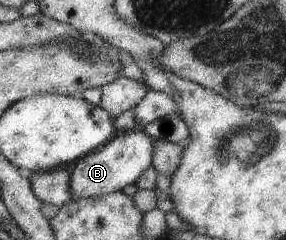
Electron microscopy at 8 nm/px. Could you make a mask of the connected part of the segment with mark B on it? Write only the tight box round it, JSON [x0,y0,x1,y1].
[69,130,153,202]

